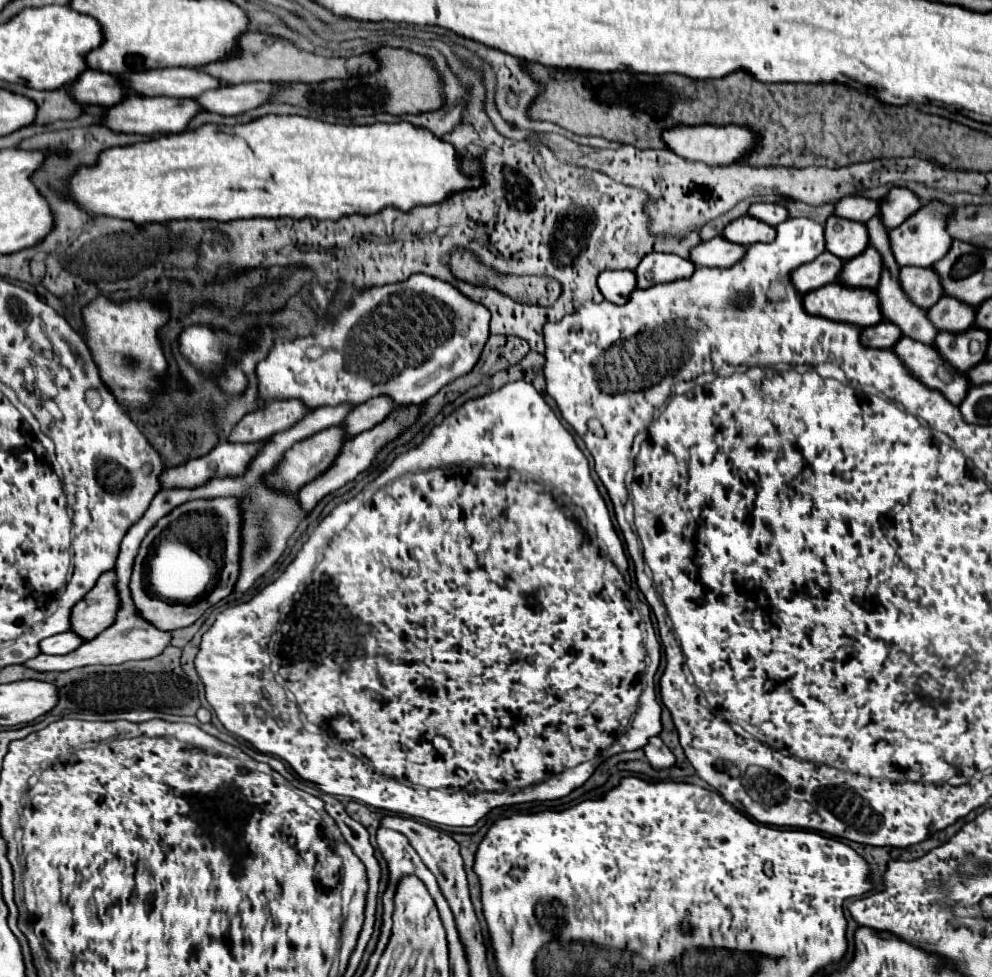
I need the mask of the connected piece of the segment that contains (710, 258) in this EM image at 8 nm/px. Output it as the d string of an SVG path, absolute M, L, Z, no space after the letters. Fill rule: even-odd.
M715 236L713 240L701 242L697 248L693 248L691 260L697 266L727 268L727 266L733 266L739 260L743 260L745 254L747 254L747 246L735 244L735 242L727 240L725 236Z

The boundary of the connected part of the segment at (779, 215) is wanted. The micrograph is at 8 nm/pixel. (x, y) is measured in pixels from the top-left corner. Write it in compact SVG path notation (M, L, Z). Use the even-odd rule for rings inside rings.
M753 204L749 208L749 214L753 214L757 220L765 220L771 226L777 226L789 218L787 208L779 204Z

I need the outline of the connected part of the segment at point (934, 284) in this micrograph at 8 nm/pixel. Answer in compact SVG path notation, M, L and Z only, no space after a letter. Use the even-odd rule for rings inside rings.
M915 266L901 268L901 284L907 296L911 296L911 300L915 300L915 304L919 304L925 310L937 304L937 300L943 296L941 278L931 266L929 268L915 268Z

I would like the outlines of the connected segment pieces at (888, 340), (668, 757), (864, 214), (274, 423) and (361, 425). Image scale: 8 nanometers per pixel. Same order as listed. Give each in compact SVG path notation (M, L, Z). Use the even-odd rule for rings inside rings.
M887 320L877 324L875 328L863 328L863 344L869 344L873 348L893 348L899 338L901 330Z
M659 736L649 738L649 742L645 744L645 756L649 760L649 764L653 768L669 768L675 764L675 756L671 754L671 750L661 742Z
M861 194L843 198L839 204L835 204L835 216L857 220L857 222L867 222L877 214L879 214L879 200L865 198Z
M271 400L263 410L247 414L233 428L229 442L257 442L291 428L311 412L311 408L303 408L299 402L301 400Z
M385 394L375 396L371 400L367 400L365 404L359 404L353 412L349 412L347 420L343 422L347 438L353 438L359 432L369 430L375 424L383 422L389 416L391 410L393 410L393 400L389 396L385 396Z

